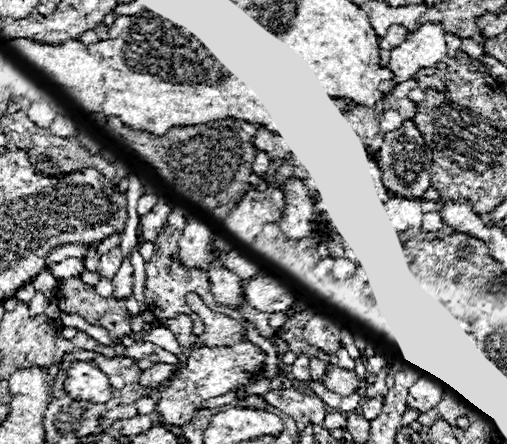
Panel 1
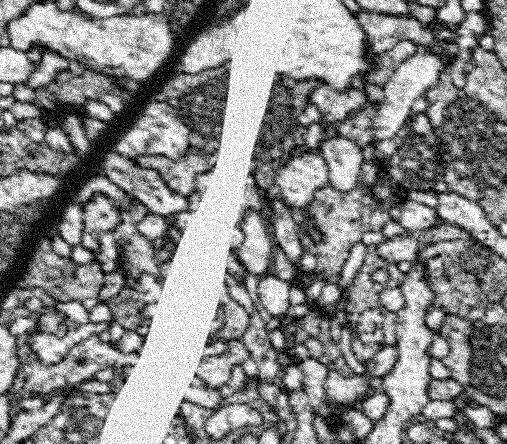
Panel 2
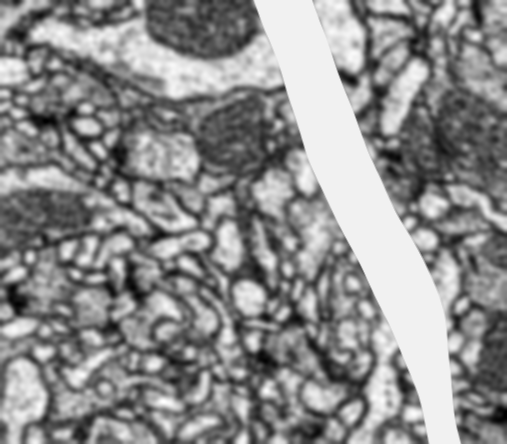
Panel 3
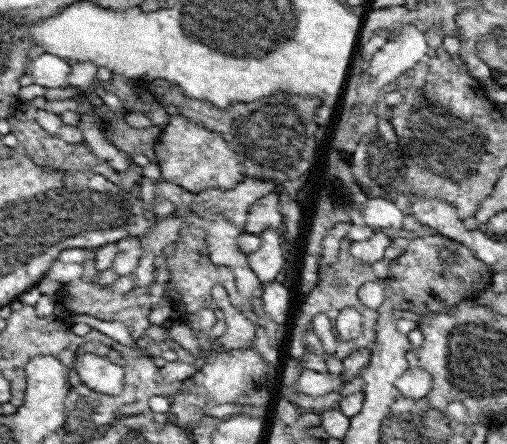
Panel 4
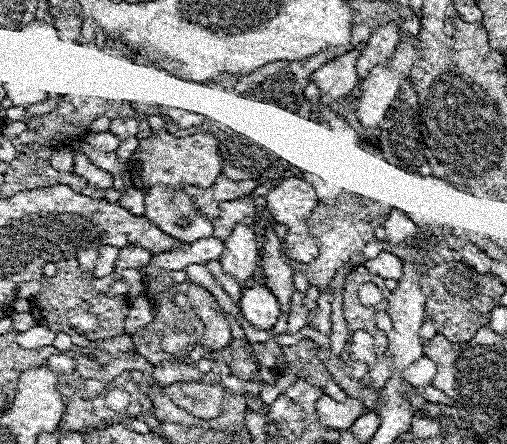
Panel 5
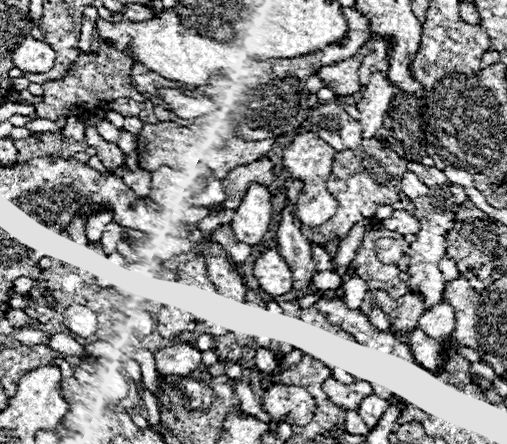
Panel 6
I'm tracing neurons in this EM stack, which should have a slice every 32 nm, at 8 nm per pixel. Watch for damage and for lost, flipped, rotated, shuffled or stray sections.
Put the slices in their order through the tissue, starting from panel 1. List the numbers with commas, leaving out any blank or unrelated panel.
1, 4, 2, 3, 5, 6

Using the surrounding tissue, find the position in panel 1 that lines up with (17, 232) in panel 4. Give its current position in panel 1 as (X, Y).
(15, 228)

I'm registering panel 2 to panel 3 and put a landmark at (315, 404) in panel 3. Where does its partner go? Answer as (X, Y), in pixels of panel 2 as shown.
(341, 396)

